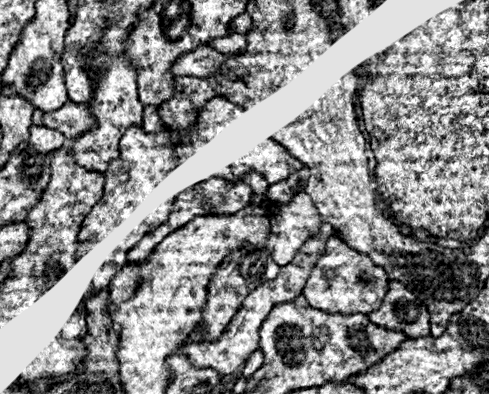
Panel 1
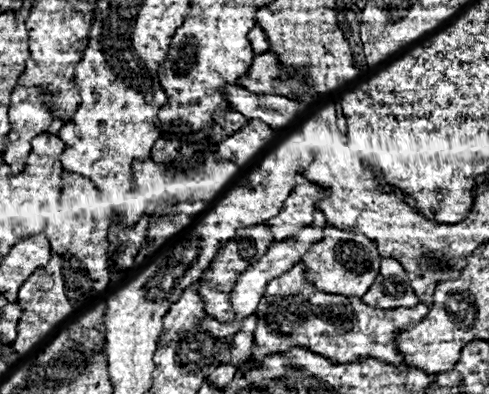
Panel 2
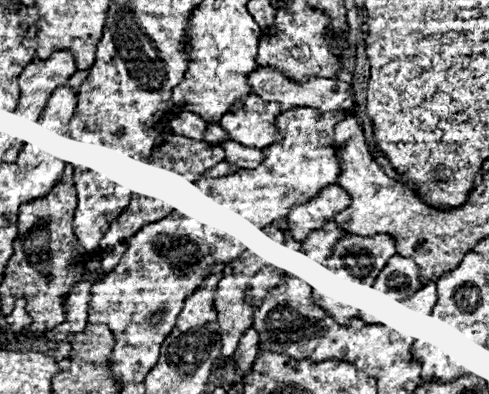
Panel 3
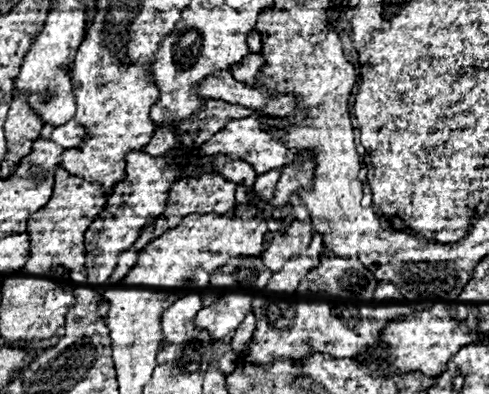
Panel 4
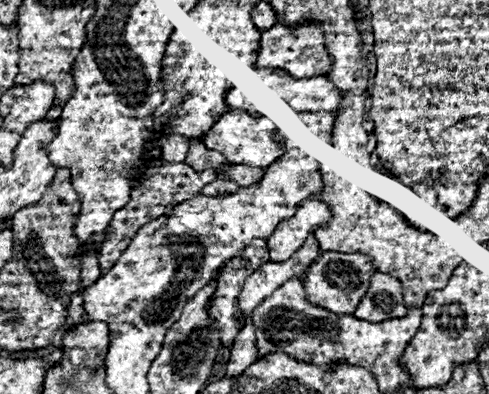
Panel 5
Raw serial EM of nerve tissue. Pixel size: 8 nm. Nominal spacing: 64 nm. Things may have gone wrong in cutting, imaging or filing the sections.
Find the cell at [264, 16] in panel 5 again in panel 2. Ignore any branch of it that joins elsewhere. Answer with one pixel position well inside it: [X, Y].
[258, 39]

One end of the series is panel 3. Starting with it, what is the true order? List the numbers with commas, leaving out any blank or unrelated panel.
3, 5, 2, 4, 1

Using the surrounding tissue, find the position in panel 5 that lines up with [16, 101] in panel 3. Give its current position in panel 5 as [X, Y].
[0, 121]

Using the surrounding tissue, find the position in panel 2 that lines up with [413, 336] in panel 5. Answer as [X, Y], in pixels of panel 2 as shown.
[422, 320]

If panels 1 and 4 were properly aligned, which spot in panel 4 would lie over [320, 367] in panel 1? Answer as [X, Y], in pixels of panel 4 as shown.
[311, 341]

